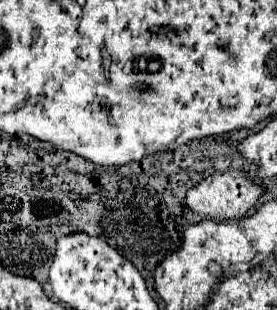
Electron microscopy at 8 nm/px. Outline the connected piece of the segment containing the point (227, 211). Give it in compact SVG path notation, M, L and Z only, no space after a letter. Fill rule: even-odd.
M227 171L219 175L211 175L203 179L197 187L193 187L187 193L187 205L191 211L205 219L217 219L217 221L229 221L229 219L239 219L243 217L259 199L261 187L253 185L241 171Z

